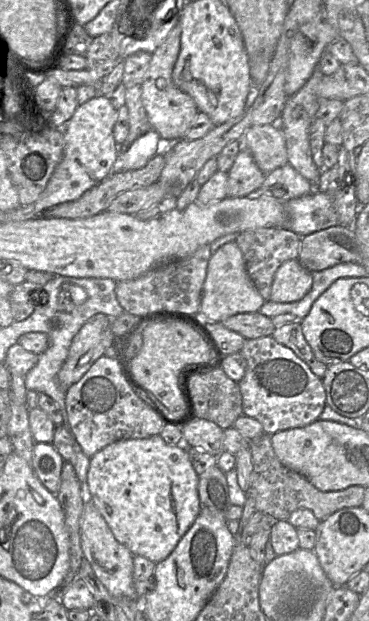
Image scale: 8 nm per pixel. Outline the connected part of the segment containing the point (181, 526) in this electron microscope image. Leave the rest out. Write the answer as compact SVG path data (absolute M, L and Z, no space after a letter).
M154 435L144 439L119 440L109 444L94 454L90 458L86 489L88 499L93 502L104 517L117 541L124 545L134 556L143 556L154 563L158 563L166 559L172 553L180 539L189 530L201 512L201 504L198 495L198 481L199 476L192 466L187 448L184 445L170 446L160 435Z

